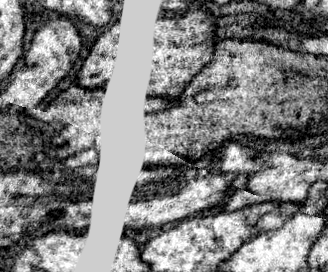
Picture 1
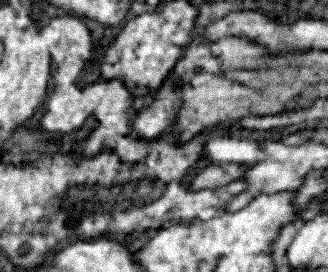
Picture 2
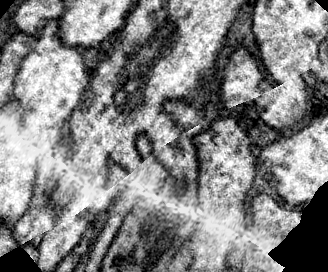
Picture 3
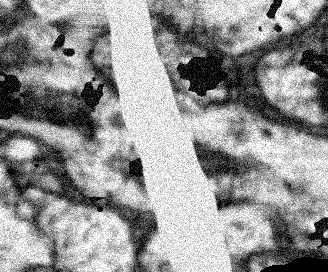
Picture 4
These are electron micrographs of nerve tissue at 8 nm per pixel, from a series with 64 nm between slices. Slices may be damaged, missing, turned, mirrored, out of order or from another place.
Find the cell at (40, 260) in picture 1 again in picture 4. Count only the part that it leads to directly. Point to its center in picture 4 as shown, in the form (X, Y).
(232, 235)

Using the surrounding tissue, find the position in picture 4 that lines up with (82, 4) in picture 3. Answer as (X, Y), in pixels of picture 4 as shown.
(238, 249)

